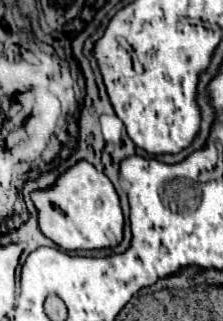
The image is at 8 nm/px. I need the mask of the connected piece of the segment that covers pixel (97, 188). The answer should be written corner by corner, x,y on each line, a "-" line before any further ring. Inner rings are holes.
85,160
67,168
49,188
33,190
31,200
37,208
41,232
63,250
109,248
121,242
123,212
117,192
109,178

